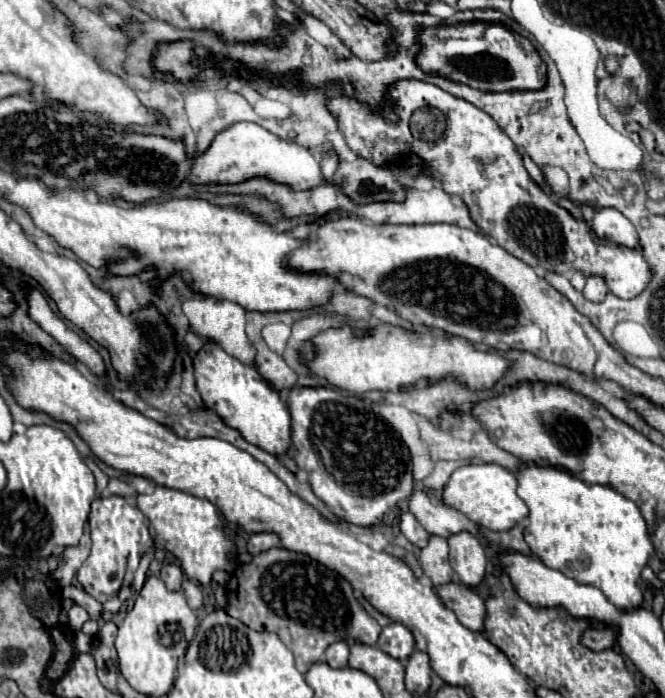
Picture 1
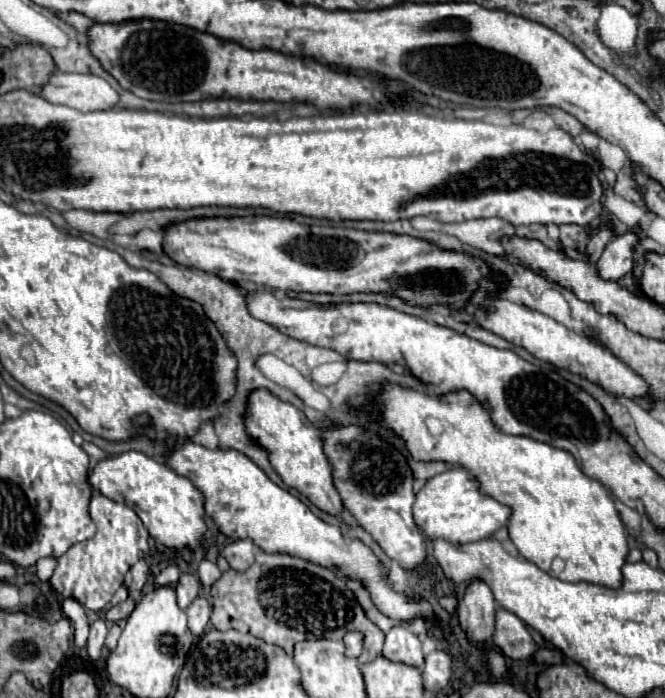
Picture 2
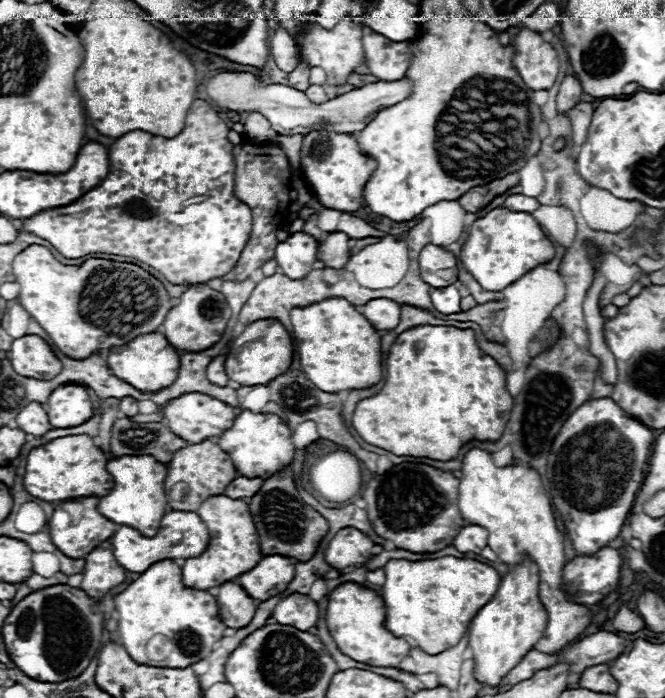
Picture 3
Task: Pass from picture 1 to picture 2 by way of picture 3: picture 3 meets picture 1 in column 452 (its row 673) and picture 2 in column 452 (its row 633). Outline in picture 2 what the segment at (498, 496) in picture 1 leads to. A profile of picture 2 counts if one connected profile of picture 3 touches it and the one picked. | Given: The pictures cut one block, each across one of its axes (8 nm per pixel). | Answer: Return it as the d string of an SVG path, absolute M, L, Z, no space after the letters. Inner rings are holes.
M450 468L442 474L430 478L424 488L416 494L412 506L414 522L430 540L448 540L452 544L470 544L488 538L498 528L506 526L510 518L510 508L478 492L478 484L470 480L464 468Z

